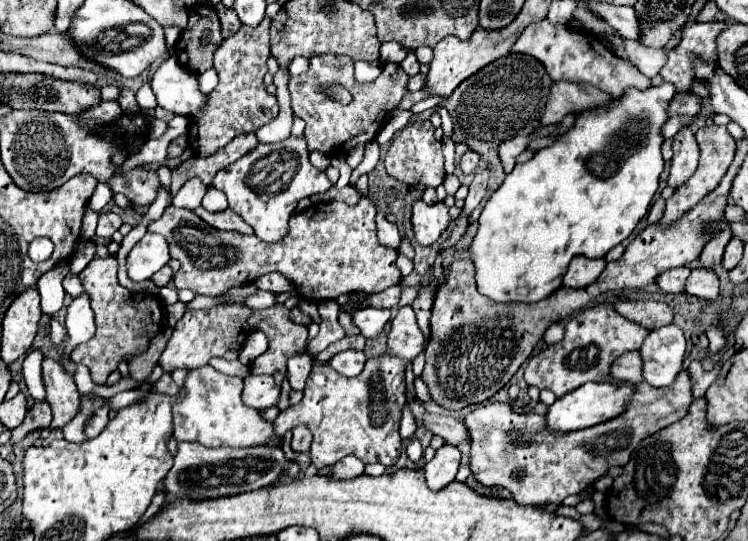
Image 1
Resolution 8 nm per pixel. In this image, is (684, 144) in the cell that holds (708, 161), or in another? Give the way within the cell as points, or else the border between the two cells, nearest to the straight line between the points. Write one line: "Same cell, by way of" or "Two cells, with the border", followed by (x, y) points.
Two cells, with the border (675, 189), (689, 181), (698, 168), (700, 150), (696, 141), (696, 134)

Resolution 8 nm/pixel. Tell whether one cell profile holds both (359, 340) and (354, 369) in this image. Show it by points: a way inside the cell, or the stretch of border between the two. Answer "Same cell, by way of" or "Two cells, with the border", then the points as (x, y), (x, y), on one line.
Two cells, with the border (327, 363), (329, 360), (331, 360), (331, 358), (333, 358), (333, 356), (339, 354), (339, 352), (346, 352), (347, 350), (363, 351)

